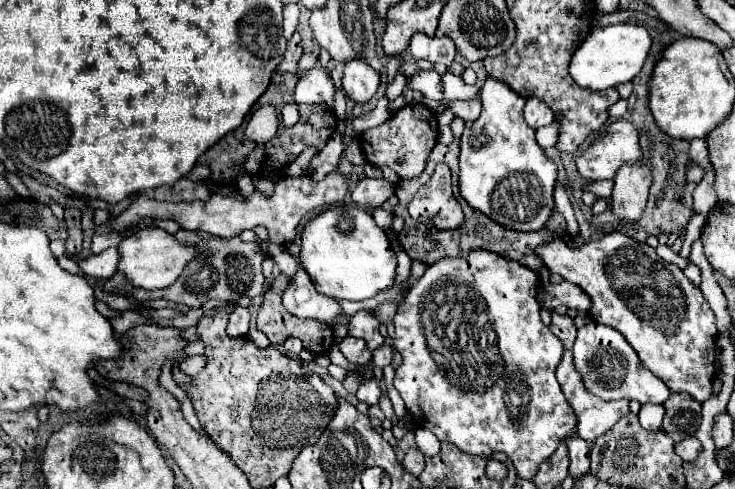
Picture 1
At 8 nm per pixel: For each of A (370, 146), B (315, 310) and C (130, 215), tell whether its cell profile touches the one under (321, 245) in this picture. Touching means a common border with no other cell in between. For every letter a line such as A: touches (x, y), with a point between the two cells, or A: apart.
A: apart
B: touches (316, 287)
C: touches (332, 207)

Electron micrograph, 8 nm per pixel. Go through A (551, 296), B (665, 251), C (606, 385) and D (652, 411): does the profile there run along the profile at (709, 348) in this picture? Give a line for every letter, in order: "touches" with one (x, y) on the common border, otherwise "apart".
A: touches (584, 292)
B: touches (666, 260)
C: touches (635, 352)
D: apart

